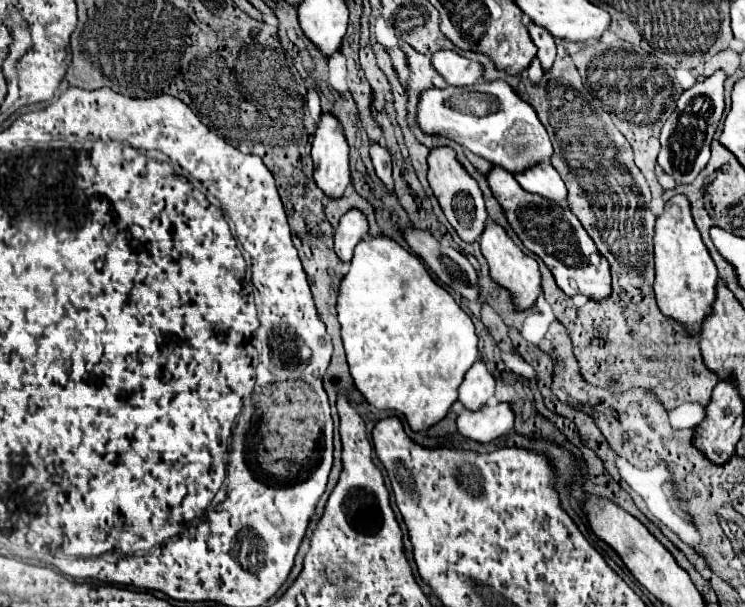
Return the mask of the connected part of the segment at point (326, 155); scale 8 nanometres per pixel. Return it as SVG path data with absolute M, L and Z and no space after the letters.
M321 113L313 139L311 157L315 163L313 179L329 197L341 197L351 183L349 145L341 121L331 113Z

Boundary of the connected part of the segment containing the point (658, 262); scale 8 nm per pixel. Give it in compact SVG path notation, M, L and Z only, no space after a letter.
M675 195L665 203L663 213L655 223L655 297L663 315L681 321L691 333L699 333L701 321L711 309L715 299L715 283L717 283L717 267L701 239L697 225L693 225L689 199L685 195Z

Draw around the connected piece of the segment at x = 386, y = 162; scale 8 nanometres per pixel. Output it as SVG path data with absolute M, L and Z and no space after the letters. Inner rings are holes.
M371 143L371 159L375 173L379 179L387 185L387 189L393 189L393 177L391 177L391 151L379 143Z

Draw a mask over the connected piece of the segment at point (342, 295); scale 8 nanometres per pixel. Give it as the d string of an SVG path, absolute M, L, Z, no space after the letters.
M377 235L355 247L349 273L343 277L339 287L337 319L341 323L341 339L355 387L377 409L393 409L401 413L413 431L431 427L447 415L451 405L457 401L457 389L465 371L479 357L471 317L441 285L433 281L417 255L403 249L387 235Z

